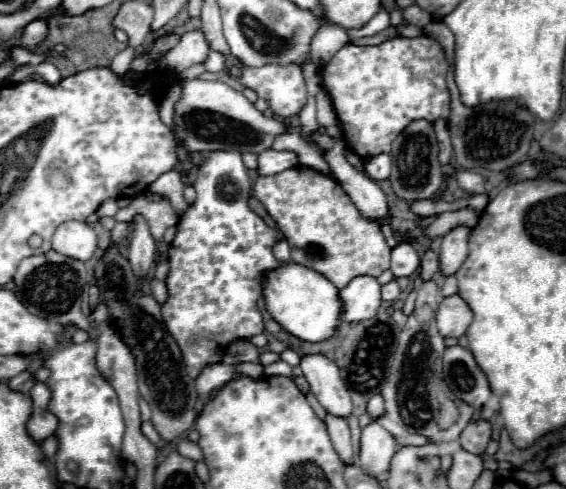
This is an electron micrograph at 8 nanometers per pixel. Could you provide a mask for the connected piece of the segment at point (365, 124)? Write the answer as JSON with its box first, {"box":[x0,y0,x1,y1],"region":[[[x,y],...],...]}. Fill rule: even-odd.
{"box":[320,35,450,159],"region":[[[422,35],[416,39],[390,39],[374,47],[344,45],[320,71],[322,85],[332,97],[346,147],[368,159],[390,153],[392,141],[414,119],[448,119],[450,93],[446,87],[448,63],[442,47]]]}

